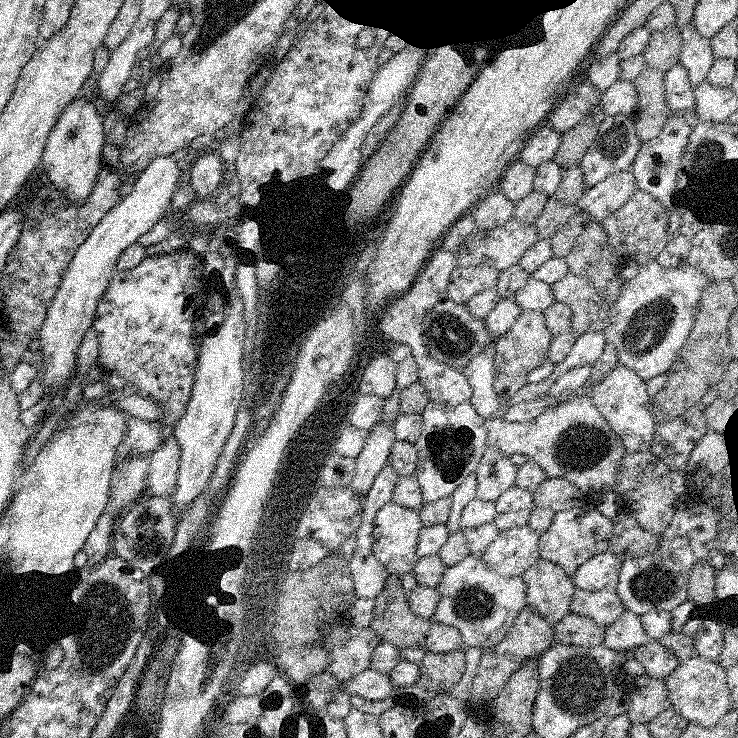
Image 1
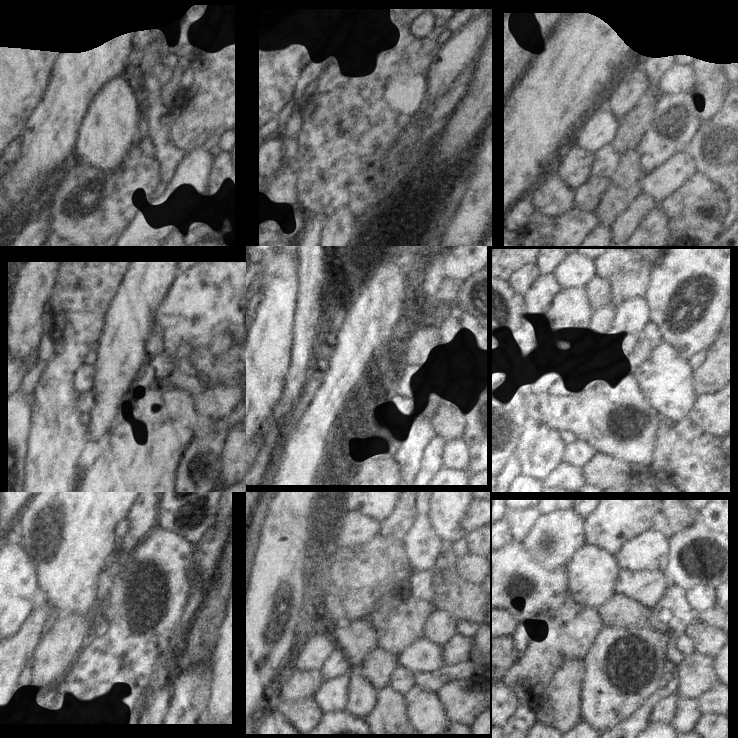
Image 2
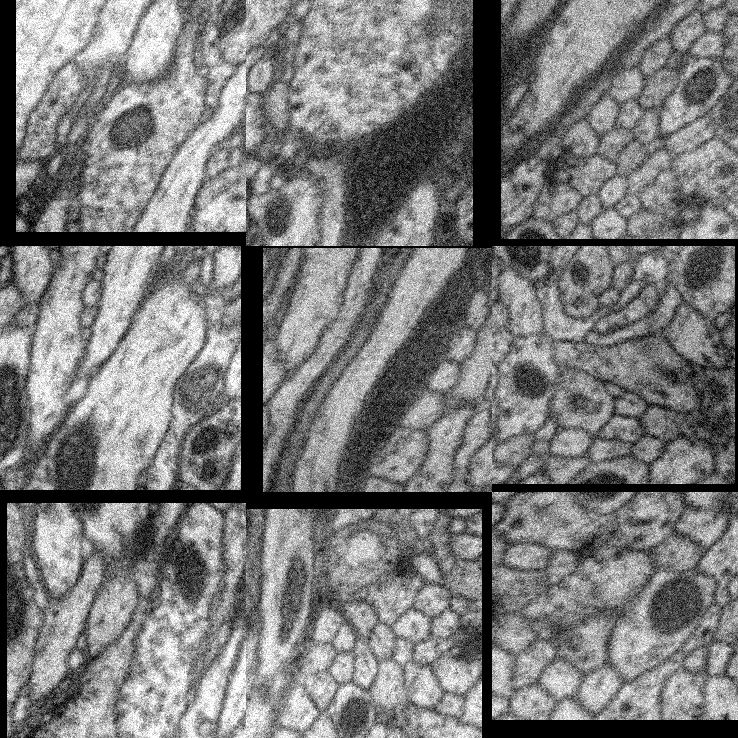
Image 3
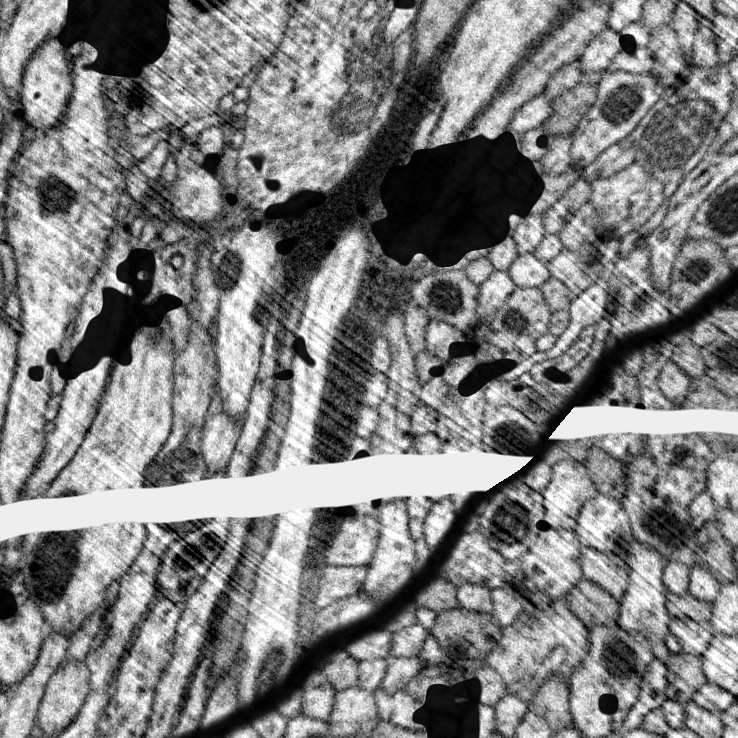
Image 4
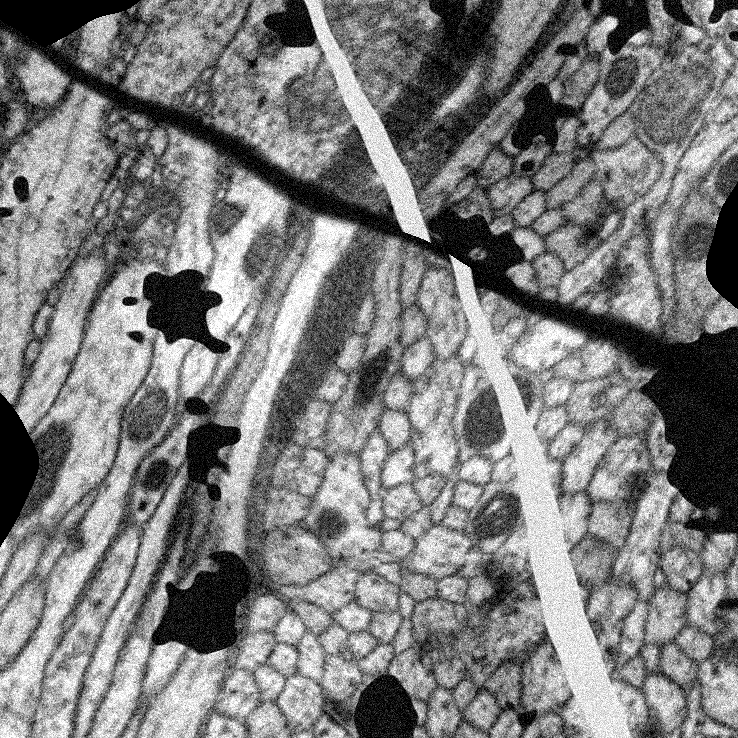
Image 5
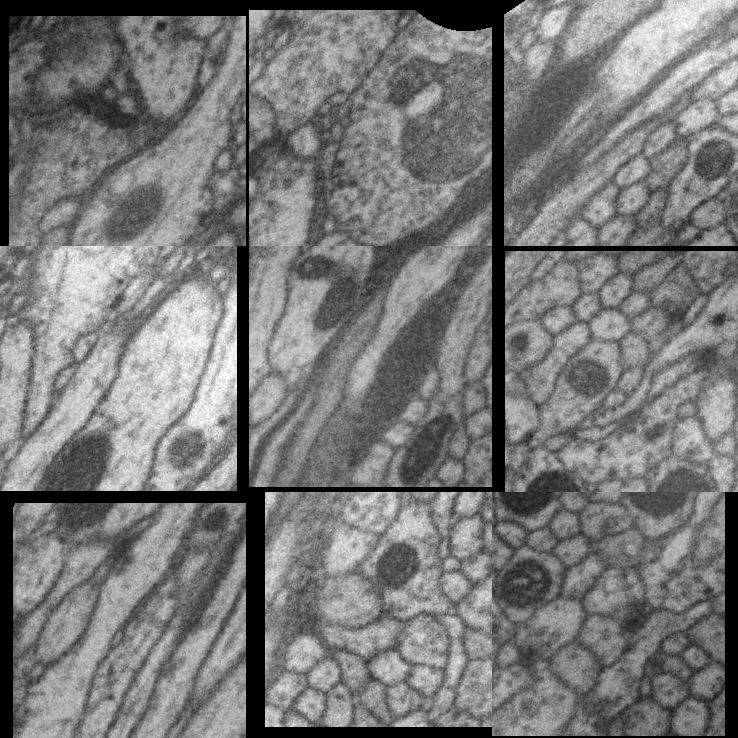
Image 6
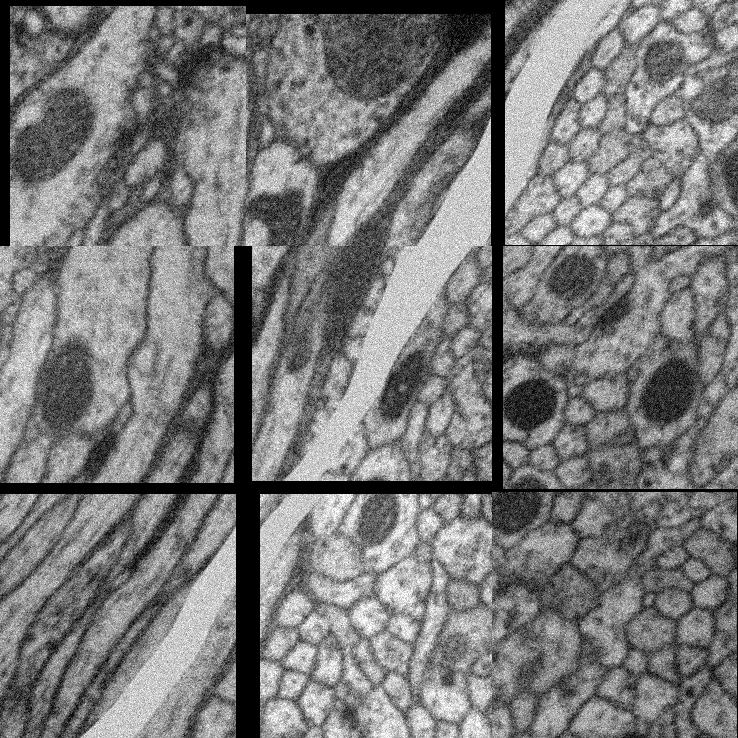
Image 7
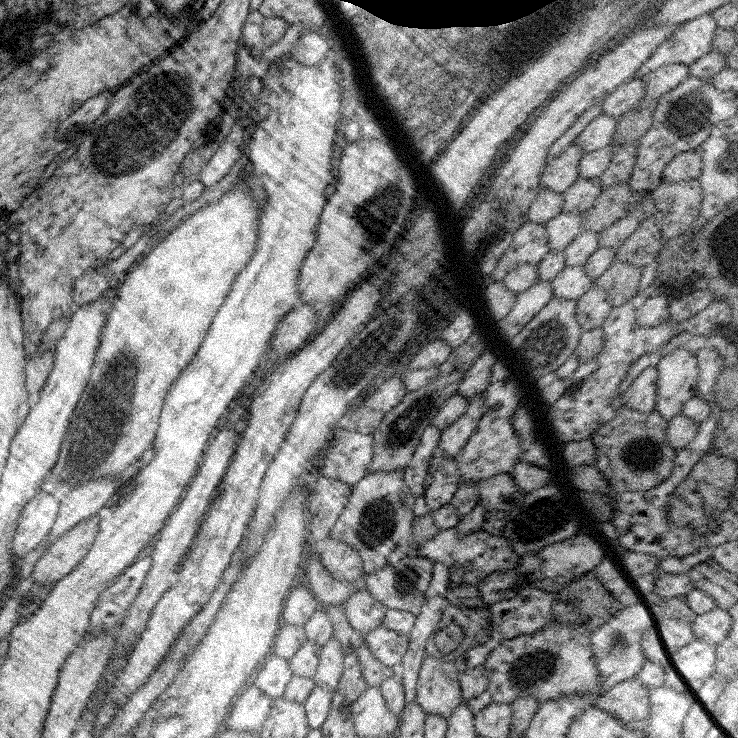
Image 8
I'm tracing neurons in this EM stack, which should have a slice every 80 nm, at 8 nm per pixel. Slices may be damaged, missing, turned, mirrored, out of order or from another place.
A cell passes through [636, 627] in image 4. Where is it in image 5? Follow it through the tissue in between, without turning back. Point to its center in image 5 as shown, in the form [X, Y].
[640, 557]

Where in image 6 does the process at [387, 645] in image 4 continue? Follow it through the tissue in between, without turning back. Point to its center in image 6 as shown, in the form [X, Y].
[388, 668]

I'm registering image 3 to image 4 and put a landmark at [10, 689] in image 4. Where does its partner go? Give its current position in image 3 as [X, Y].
[56, 591]

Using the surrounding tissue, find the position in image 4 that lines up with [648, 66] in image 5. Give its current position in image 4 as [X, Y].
[654, 93]

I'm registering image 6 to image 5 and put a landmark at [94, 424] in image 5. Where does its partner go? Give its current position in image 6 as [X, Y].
[127, 452]

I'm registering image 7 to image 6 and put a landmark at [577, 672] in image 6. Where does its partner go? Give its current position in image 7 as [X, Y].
[579, 594]

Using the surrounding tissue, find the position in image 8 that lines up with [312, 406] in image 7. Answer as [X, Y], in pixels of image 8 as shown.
[345, 425]

